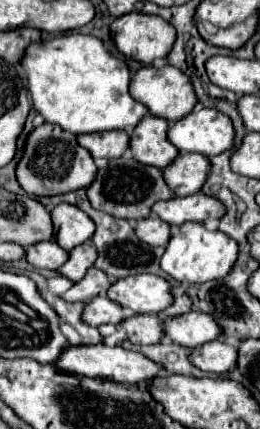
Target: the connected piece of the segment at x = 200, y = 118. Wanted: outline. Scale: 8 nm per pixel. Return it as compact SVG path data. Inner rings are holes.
M201 108L169 126L167 138L179 152L199 152L207 158L233 146L233 124L215 108Z

